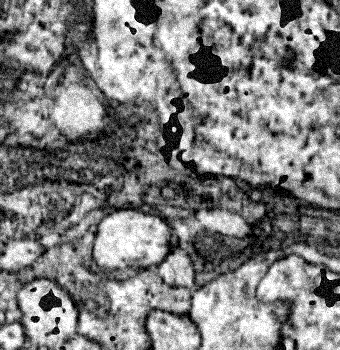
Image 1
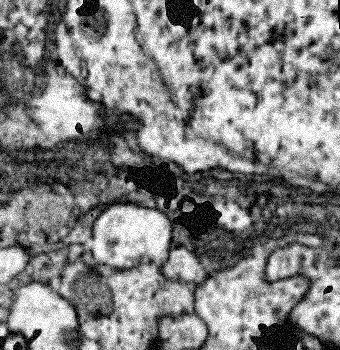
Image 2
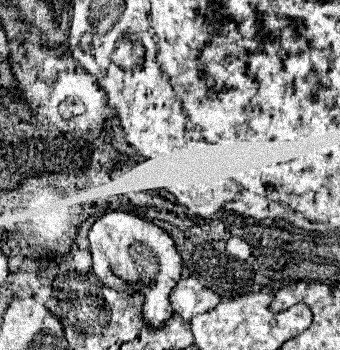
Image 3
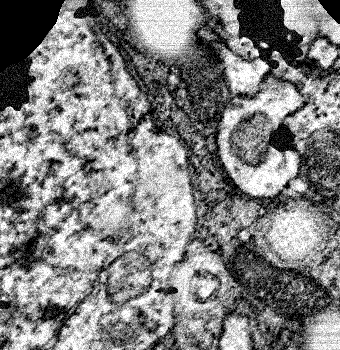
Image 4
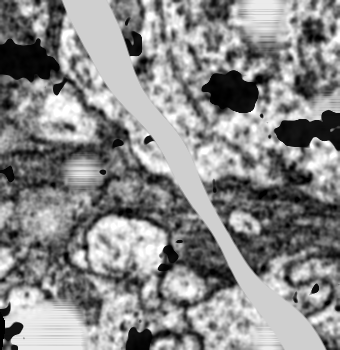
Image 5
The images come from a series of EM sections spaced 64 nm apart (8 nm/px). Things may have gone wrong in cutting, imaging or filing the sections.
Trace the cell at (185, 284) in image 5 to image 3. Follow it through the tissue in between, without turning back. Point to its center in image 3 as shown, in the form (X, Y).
(188, 299)

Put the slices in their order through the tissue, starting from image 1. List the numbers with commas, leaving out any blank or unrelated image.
1, 2, 5, 3, 4

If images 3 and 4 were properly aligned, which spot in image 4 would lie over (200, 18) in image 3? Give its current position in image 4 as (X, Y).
(52, 257)

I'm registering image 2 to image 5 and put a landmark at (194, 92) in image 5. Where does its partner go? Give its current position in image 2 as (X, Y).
(172, 91)

